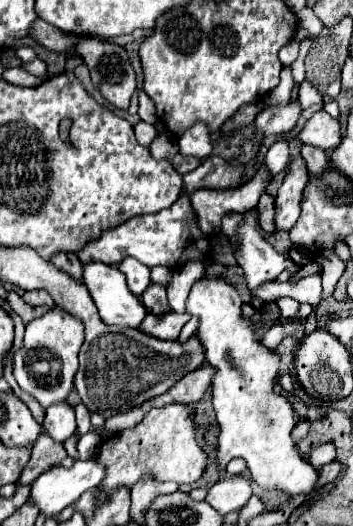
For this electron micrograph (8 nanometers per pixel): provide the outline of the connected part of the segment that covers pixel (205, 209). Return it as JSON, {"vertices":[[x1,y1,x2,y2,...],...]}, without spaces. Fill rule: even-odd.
{"vertices":[[259,171,239,189,199,189,191,193,191,203,199,215,201,229,209,235,221,231,221,217,225,211,249,211,257,205,259,195,265,191,269,177,267,171]]}

